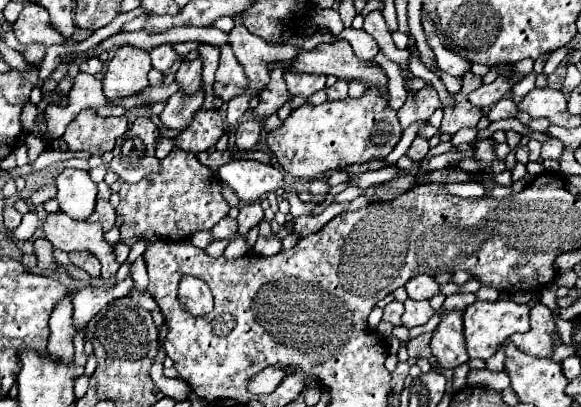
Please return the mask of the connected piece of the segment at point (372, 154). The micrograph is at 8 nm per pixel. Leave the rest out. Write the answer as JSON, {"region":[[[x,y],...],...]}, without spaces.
{"region":[[[366,88],[360,98],[328,100],[318,106],[302,104],[292,110],[280,128],[268,132],[268,148],[288,174],[312,180],[326,174],[326,170],[384,160],[398,144],[400,134],[398,116],[390,108],[384,92],[380,88]]]}

